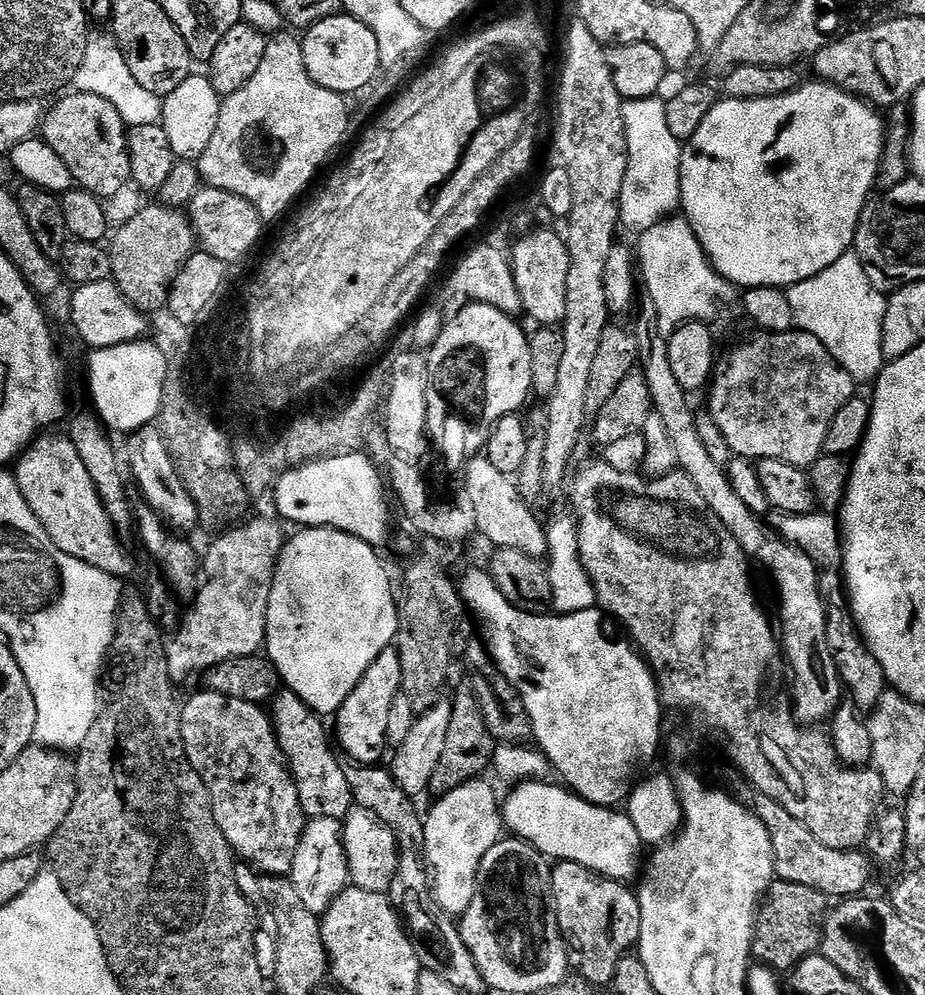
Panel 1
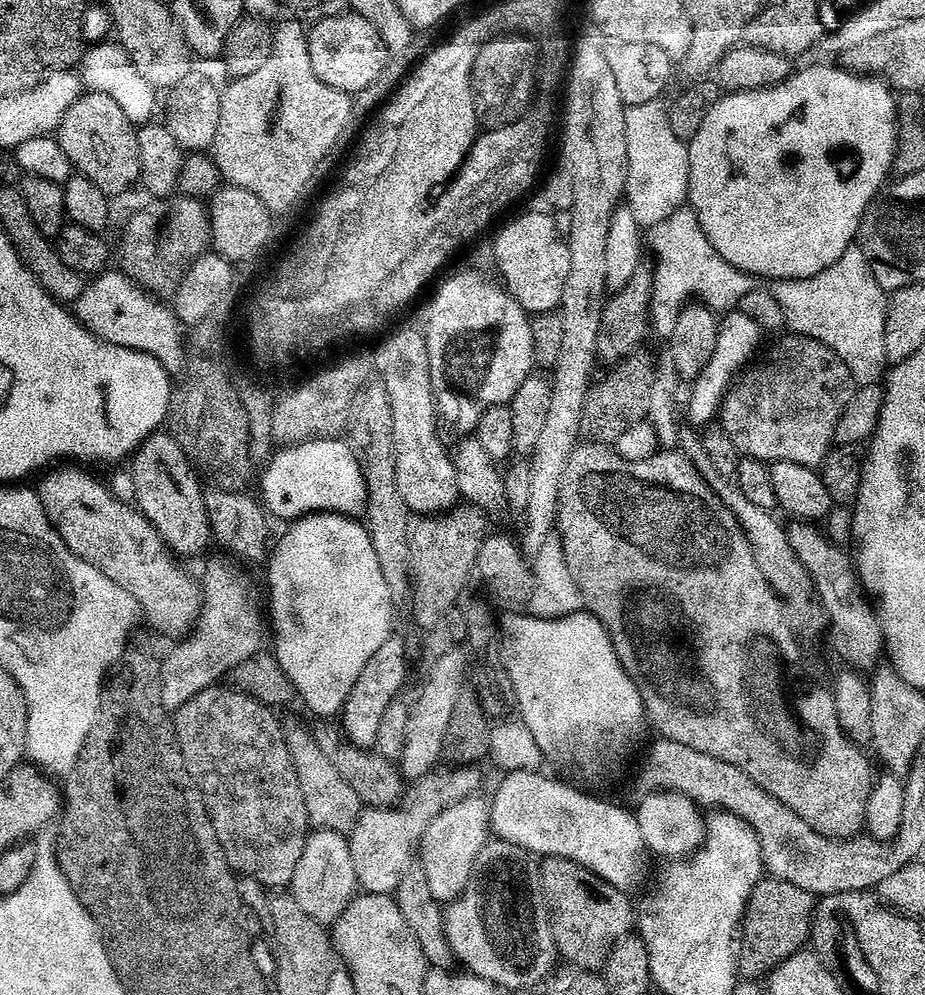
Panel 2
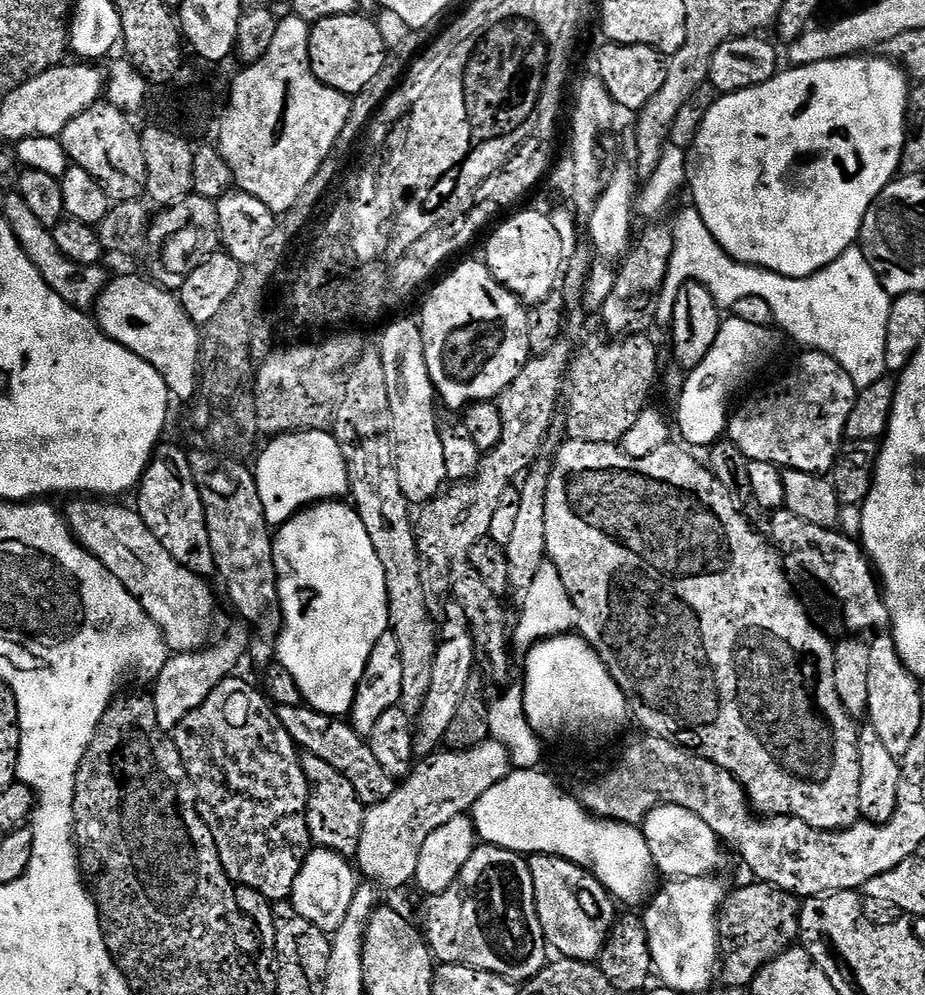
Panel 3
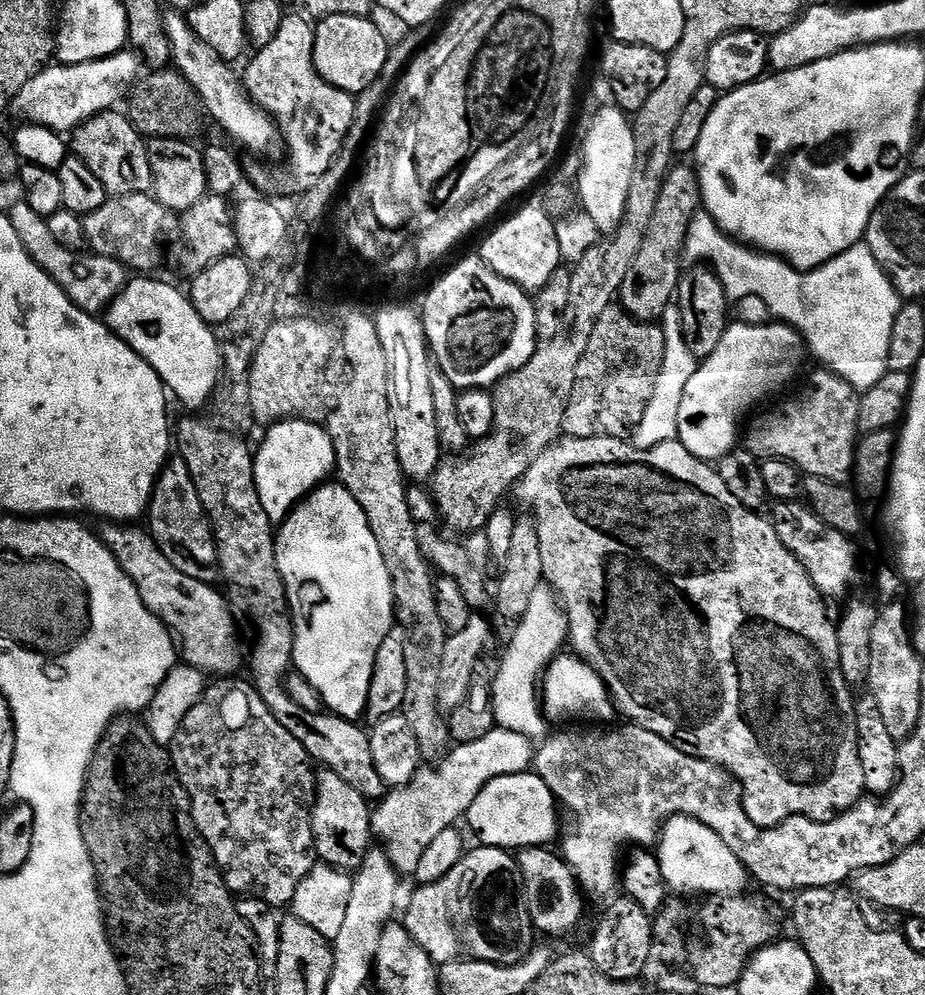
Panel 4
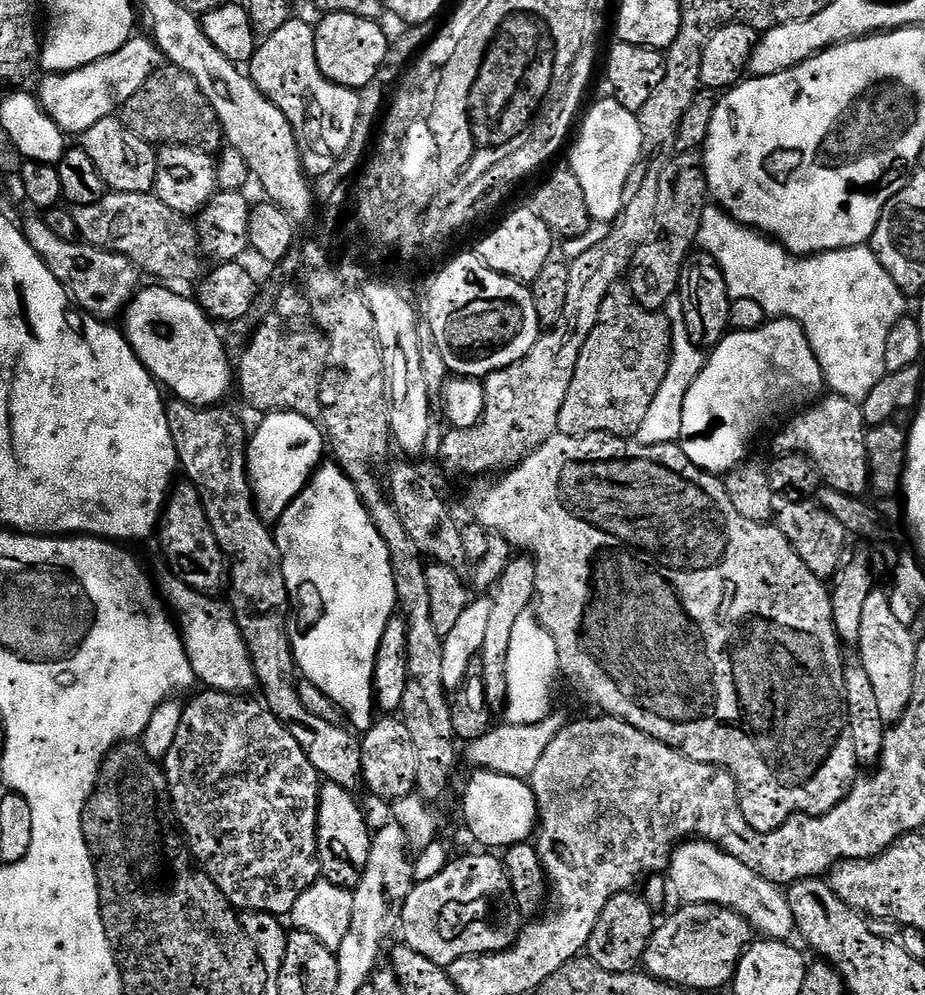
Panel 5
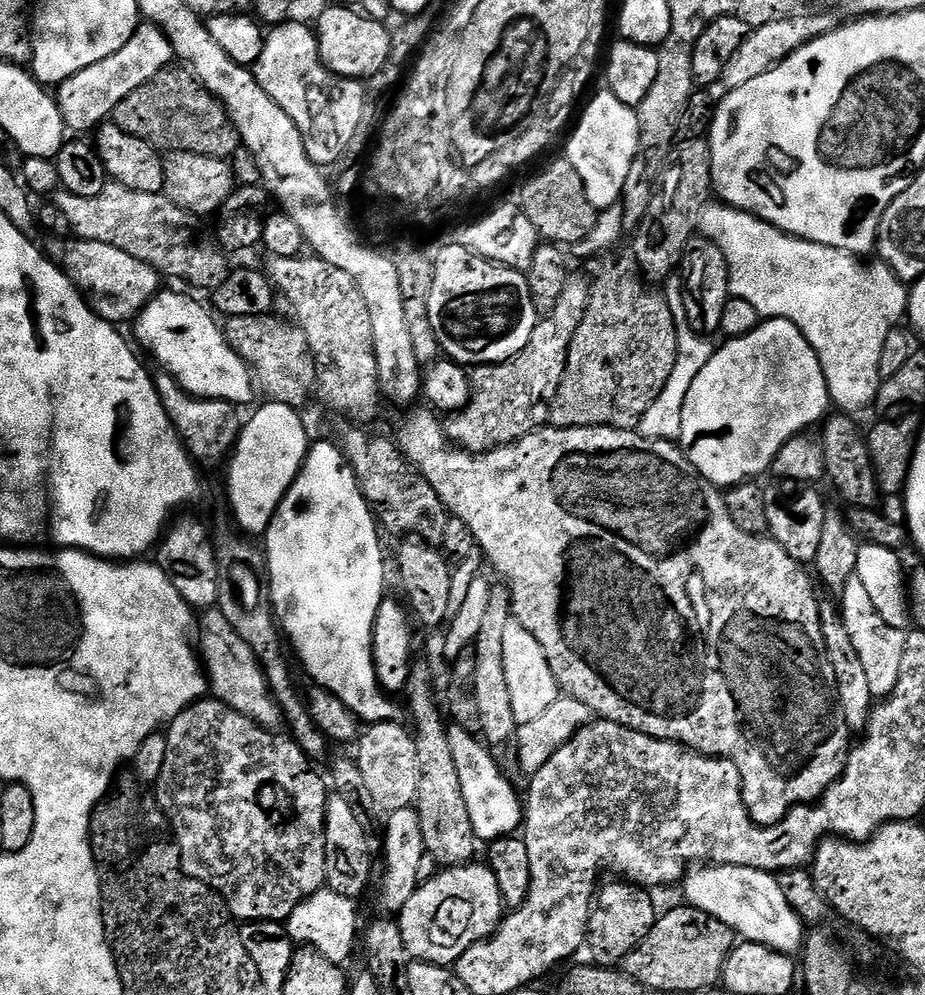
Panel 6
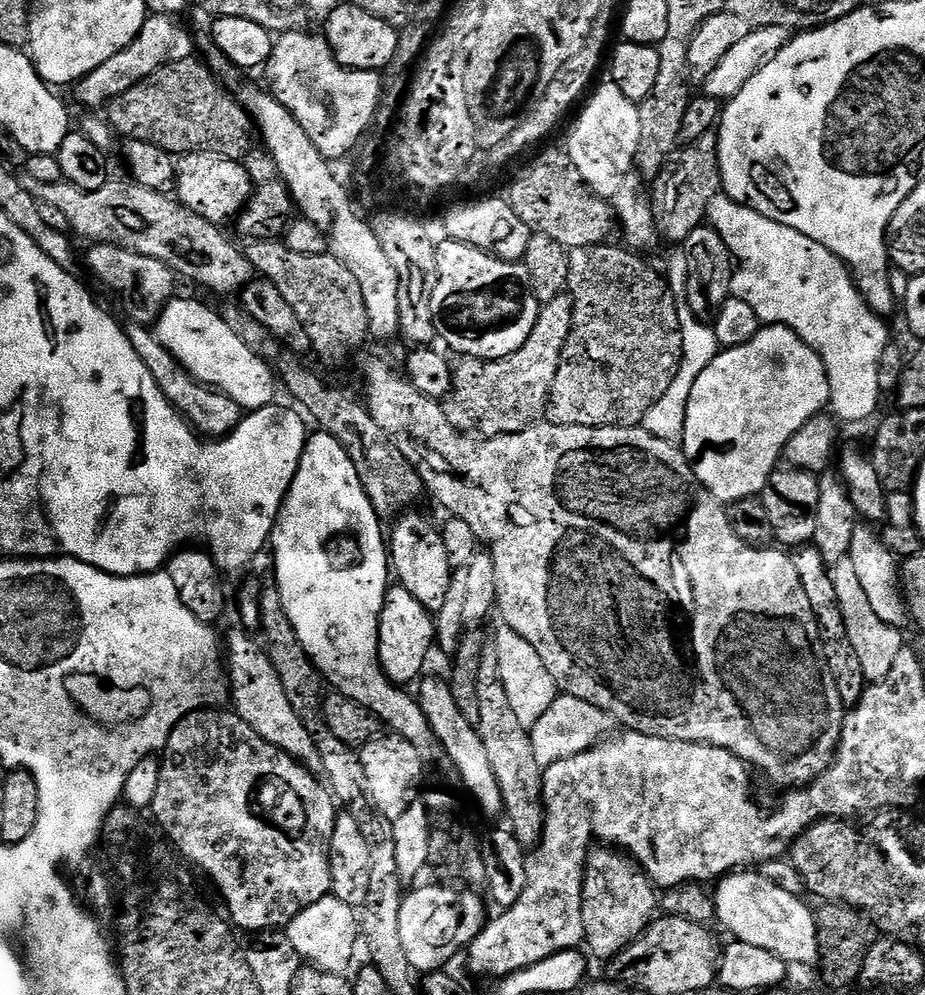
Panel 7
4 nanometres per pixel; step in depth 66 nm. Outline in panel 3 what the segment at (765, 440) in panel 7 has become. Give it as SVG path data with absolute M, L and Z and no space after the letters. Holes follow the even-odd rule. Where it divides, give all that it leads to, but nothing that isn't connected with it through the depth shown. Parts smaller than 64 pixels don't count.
M729 315L721 323L710 354L706 354L700 365L687 373L678 392L680 405L676 408L674 424L680 427L685 445L704 450L725 435L730 415L727 400L759 370L760 364L775 354L779 339L781 337L771 327L750 326L750 322L742 322L742 318L734 315Z

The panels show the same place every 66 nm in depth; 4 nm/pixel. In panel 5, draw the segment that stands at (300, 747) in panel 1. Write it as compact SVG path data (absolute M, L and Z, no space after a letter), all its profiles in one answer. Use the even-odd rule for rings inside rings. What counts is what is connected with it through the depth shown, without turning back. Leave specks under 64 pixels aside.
M325 783L320 789L320 805L318 806L318 854L323 879L334 886L342 886L355 890L362 882L362 874L366 870L366 862L370 862L370 846L373 833L368 832L368 820L355 800L353 793L337 784Z

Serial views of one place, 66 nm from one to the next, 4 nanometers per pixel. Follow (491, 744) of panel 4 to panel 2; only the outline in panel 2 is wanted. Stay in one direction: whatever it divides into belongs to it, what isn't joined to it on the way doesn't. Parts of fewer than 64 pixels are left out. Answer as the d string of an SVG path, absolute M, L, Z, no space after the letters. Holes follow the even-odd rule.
M444 766L439 770L433 770L425 774L420 780L415 781L414 788L416 788L416 792L420 796L424 796L424 817L420 820L420 816L416 812L400 812L401 809L399 807L395 808L370 808L365 807L363 811L360 813L360 817L358 818L358 822L353 826L352 831L350 833L350 839L348 845L350 846L350 858L354 863L354 872L356 876L356 881L359 884L359 887L367 894L367 895L376 895L376 896L387 896L393 895L396 891L398 885L401 884L401 878L410 870L411 864L417 859L418 849L420 847L420 841L424 839L424 835L426 834L426 830L428 829L428 824L430 822L434 822L434 818L438 818L438 814L442 814L446 811L450 806L454 806L458 802L462 802L463 800L475 797L477 795L476 792L480 788L480 768L476 766Z

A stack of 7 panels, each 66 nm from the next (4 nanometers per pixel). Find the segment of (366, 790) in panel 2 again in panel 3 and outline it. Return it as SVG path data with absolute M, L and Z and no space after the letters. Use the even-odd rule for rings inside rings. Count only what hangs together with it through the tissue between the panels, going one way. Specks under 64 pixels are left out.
M304 704L279 706L276 708L276 717L282 722L292 741L304 752L322 758L322 762L330 762L330 766L334 766L334 770L338 770L338 774L342 774L346 782L354 786L358 798L365 806L386 802L386 798L394 794L397 777L386 774L385 768L378 763L378 758L374 758L374 750L370 750L367 739L359 736L347 719L315 712Z

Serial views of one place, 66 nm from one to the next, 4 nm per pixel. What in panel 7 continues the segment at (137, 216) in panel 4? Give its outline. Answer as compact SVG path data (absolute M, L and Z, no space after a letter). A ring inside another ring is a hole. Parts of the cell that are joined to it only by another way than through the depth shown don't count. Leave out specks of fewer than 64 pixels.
M23 177L24 189L40 204L55 206L63 216L69 220L72 232L75 235L85 236L88 242L98 244L113 244L119 248L130 250L134 254L142 254L146 258L158 258L166 267L172 269L177 277L193 280L220 296L239 294L254 278L252 263L248 261L247 251L235 244L237 241L224 233L225 229L219 224L212 224L206 218L194 214L189 208L184 207L179 200L171 195L155 192L142 185L129 182L127 179L113 179L102 190L82 190L78 186L59 180L56 184L39 184L34 178Z

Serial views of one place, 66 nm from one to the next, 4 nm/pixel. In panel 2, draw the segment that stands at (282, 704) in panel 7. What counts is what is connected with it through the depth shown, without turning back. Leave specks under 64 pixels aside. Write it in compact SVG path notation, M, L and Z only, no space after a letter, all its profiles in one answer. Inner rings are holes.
M56 466L51 470L43 473L44 481L41 482L40 488L38 487L38 495L40 502L44 507L45 514L48 516L48 520L52 523L52 526L57 534L62 538L62 542L66 542L66 546L74 555L82 562L90 562L90 566L94 566L94 570L99 570L100 573L106 574L106 578L110 578L110 582L114 582L114 586L122 586L122 590L126 590L126 594L130 594L130 598L134 598L134 602L140 607L143 619L148 620L148 624L157 632L160 636L165 636L166 639L172 640L171 642L179 642L196 627L196 619L200 616L200 606L202 603L202 588L199 583L196 584L192 581L192 576L183 568L181 561L177 559L171 551L169 551L167 545L164 544L164 540L160 536L155 526L149 522L140 509L133 506L131 503L123 504L110 489L104 484L99 484L94 477L91 476L91 471L85 470L80 466Z

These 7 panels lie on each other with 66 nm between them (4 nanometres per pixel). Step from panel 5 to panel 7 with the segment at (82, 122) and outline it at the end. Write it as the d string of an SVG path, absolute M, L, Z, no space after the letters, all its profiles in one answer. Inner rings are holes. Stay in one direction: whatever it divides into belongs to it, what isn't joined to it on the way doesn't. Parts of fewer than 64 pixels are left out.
M149 15L148 19L144 21L142 30L134 38L134 42L130 42L130 46L126 46L126 50L114 54L114 58L110 58L110 62L98 66L98 70L84 76L75 85L77 102L85 104L88 110L103 109L108 101L113 100L115 96L121 96L126 90L130 90L130 86L150 78L150 74L158 71L163 64L193 59L194 40L192 44L191 34L179 24L180 22L179 19L170 16Z

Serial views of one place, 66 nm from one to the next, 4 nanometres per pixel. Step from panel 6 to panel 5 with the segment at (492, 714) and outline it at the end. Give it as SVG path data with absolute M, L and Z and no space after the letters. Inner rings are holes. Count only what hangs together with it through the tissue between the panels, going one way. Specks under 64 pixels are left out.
M517 555L510 560L501 580L498 581L491 593L492 605L490 606L486 638L482 638L482 650L478 657L478 662L482 666L482 684L486 686L486 702L493 713L503 713L504 705L508 703L506 658L510 658L510 633L514 630L514 622L518 622L518 618L522 618L533 607L535 594L535 563L527 555Z

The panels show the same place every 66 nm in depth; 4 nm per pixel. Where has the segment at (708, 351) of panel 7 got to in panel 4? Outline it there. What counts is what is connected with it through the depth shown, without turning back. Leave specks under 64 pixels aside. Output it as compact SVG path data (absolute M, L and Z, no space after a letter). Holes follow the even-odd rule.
M679 307L667 308L658 323L666 338L666 354L662 358L662 370L658 372L658 382L654 382L654 394L646 406L646 414L642 414L642 422L638 422L638 426L630 434L630 443L638 450L650 450L654 446L662 446L662 442L677 439L678 409L682 406L682 394L686 394L686 385L690 383L690 378L694 378L698 367L696 356L690 354L686 336L682 334L682 314Z

